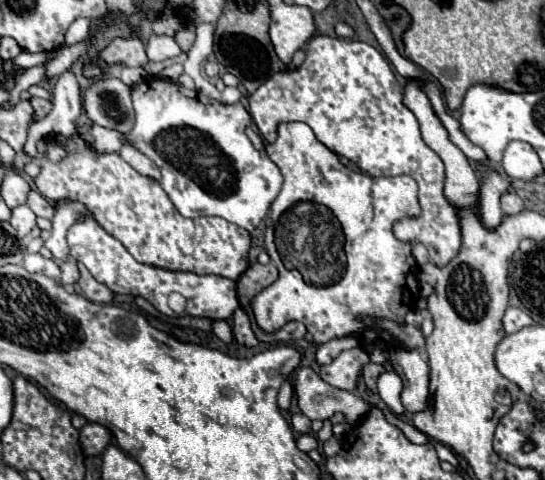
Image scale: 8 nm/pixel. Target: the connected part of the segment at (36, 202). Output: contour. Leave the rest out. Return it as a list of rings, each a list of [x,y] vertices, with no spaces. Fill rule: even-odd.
[[[35,190],[29,192],[29,196],[27,196],[27,206],[29,206],[37,216],[43,216],[43,218],[47,218],[47,220],[51,220],[53,214],[55,214],[53,204],[51,204],[49,200],[45,200],[45,198],[43,198],[39,192],[35,192]]]

